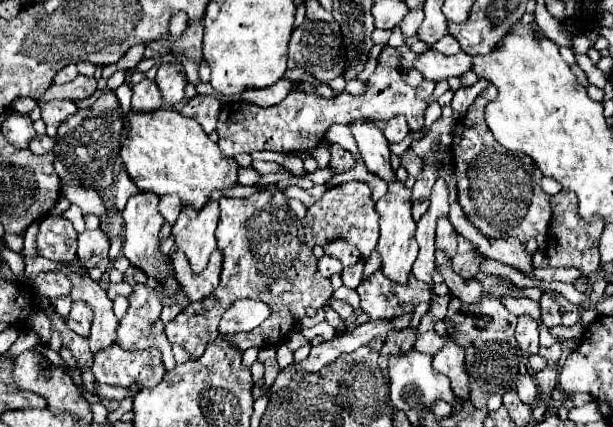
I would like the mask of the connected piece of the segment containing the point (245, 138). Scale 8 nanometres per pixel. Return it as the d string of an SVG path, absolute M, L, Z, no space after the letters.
M386 46L378 58L378 68L368 80L368 90L362 96L350 96L342 92L334 98L322 98L318 94L306 94L304 90L292 90L280 104L262 108L246 102L224 104L218 118L218 146L224 156L236 156L240 152L254 150L274 150L274 152L310 152L318 146L324 132L332 124L346 124L356 120L390 120L396 114L404 114L408 126L420 130L424 124L426 102L416 98L414 88L410 88L398 74L396 48Z

